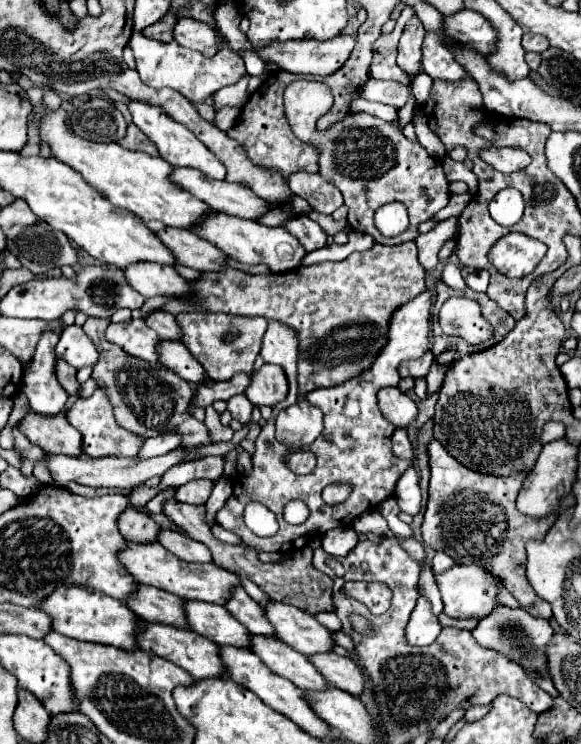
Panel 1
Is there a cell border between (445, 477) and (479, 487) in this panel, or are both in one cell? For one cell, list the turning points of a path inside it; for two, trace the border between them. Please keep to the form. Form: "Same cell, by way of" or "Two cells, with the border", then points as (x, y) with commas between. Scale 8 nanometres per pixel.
Same cell, by way of (462, 485)

